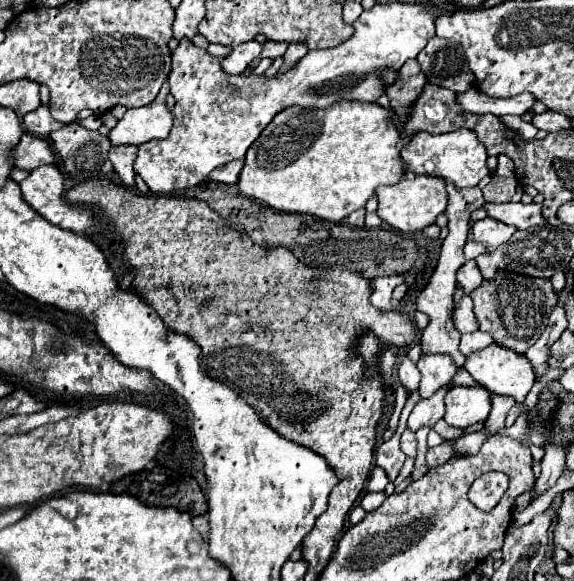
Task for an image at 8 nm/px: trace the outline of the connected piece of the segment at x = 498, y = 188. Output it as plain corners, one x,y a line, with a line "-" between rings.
493,176
491,182
483,188
483,196
489,202
509,202
515,194
517,188
517,178
503,178
503,176

